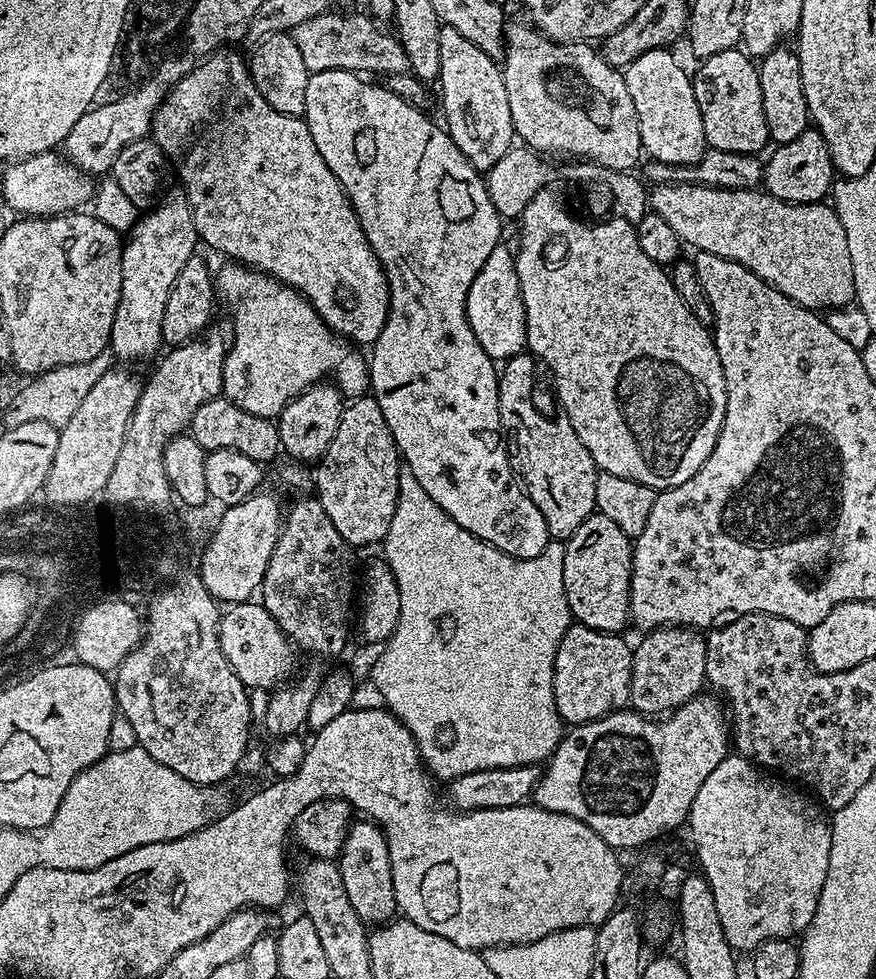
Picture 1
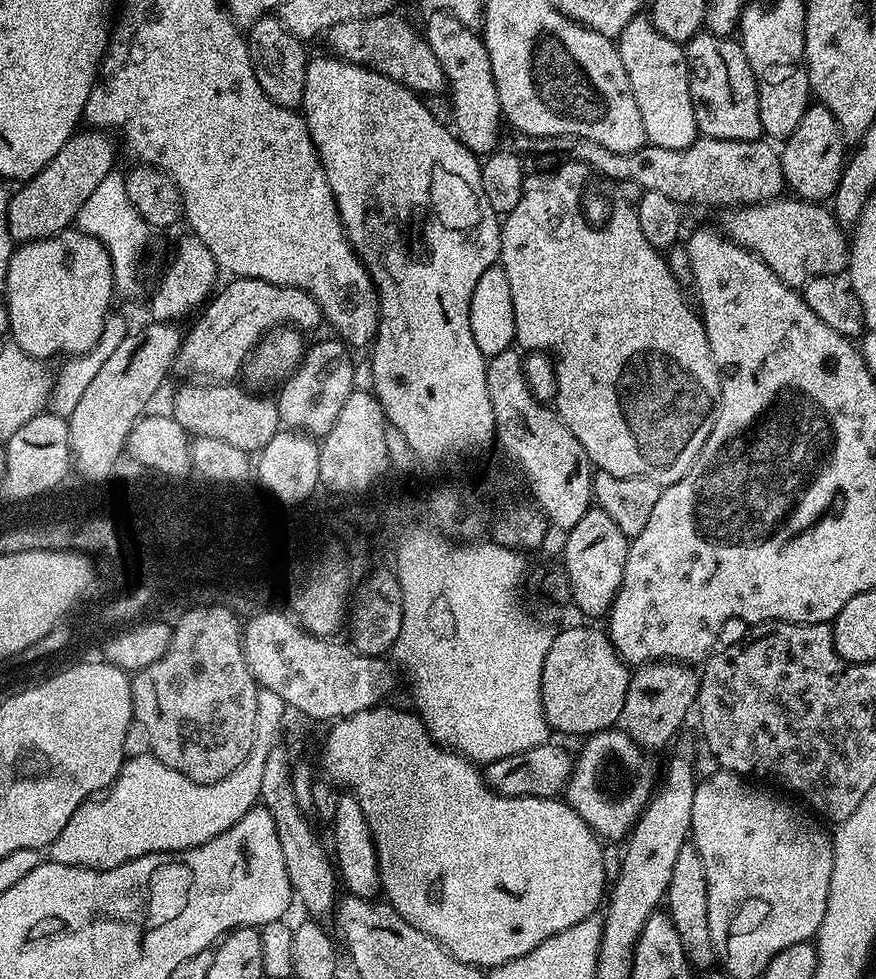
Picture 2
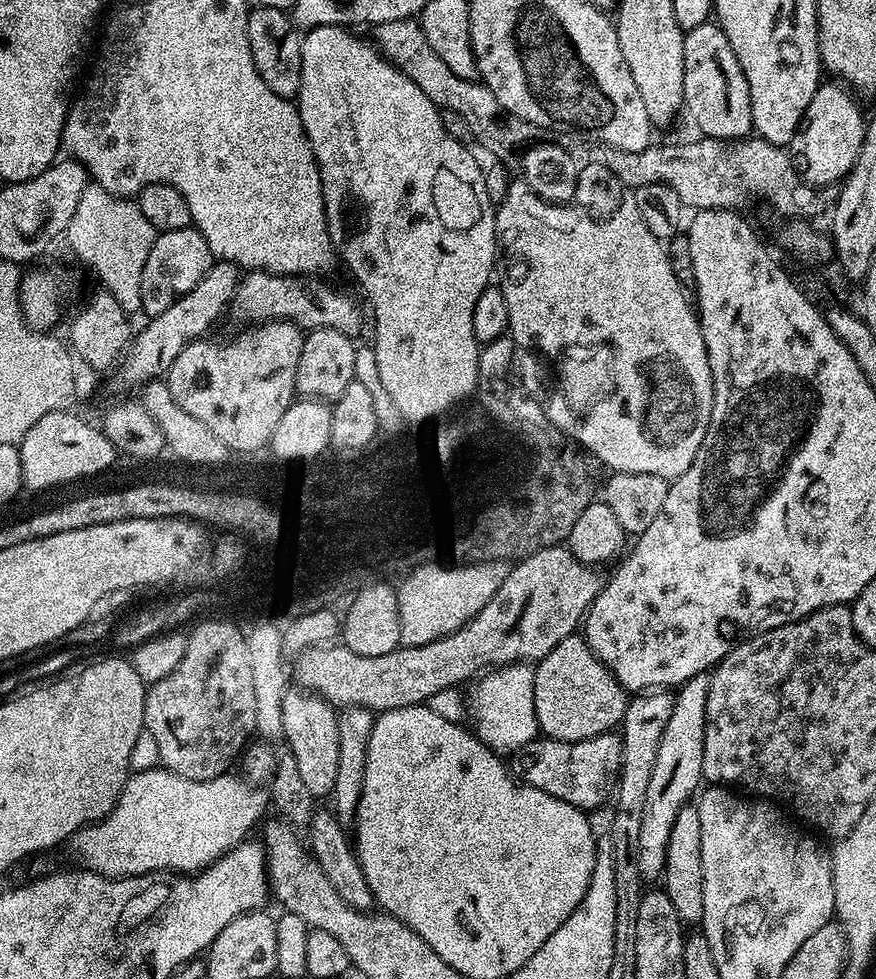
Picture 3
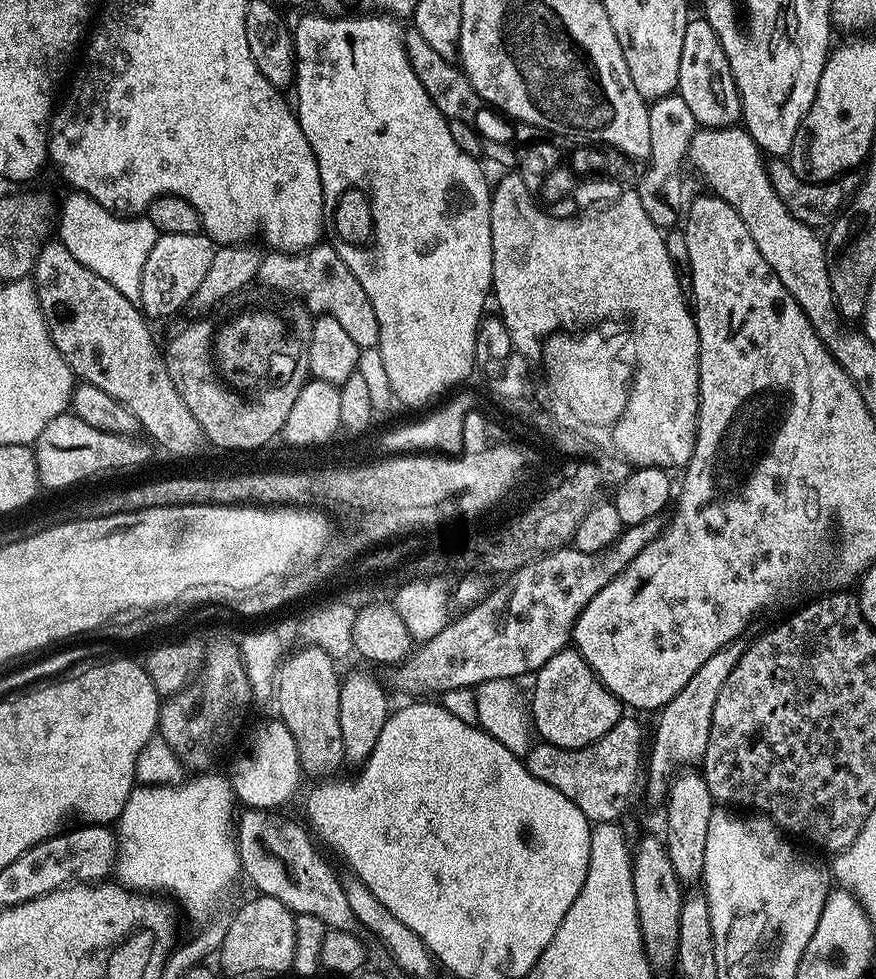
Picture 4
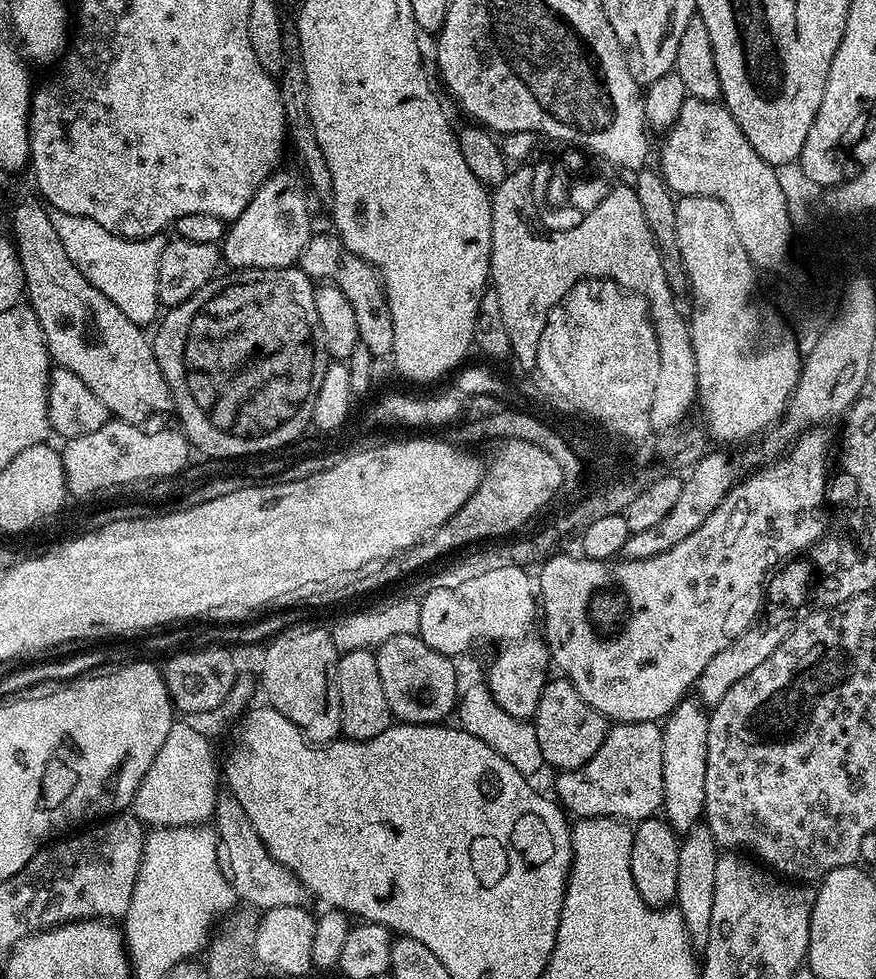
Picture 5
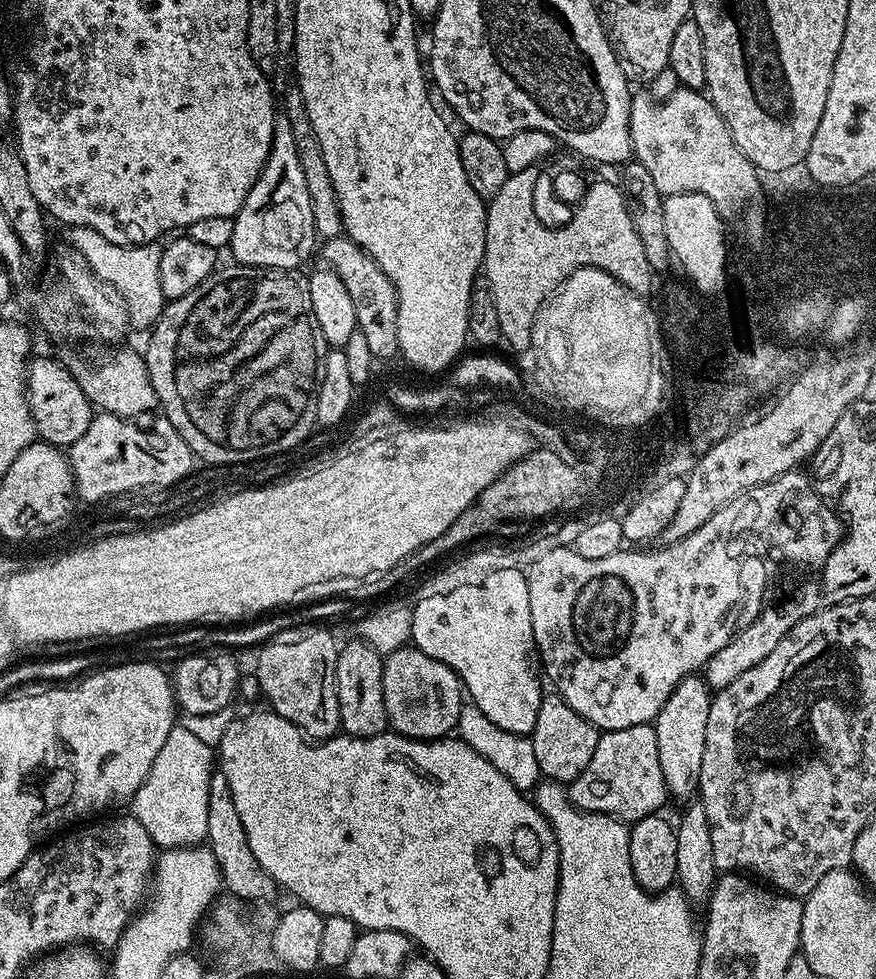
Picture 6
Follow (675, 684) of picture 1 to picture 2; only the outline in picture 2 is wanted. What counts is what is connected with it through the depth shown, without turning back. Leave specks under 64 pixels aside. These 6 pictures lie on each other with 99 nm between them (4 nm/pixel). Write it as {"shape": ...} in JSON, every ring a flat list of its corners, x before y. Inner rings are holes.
{"shape":[[654,660,651,664,639,665,628,677,628,689,626,690,626,702,624,703,624,715,622,717,622,730,645,753,653,754,659,748,664,748,676,736,680,723,687,718,688,712,693,711,696,703,696,695,700,689,700,677,697,669,684,662,675,660]]}

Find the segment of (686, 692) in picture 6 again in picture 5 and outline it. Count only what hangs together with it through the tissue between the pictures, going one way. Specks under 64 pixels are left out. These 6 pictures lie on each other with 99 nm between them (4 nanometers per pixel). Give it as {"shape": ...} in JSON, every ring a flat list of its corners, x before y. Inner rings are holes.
{"shape":[[684,700,668,713,662,724,662,782,664,783,663,815,669,826,677,834,687,834,701,823,700,815,705,815,704,799,706,798,706,766,708,765,708,717,700,713,701,709]]}

